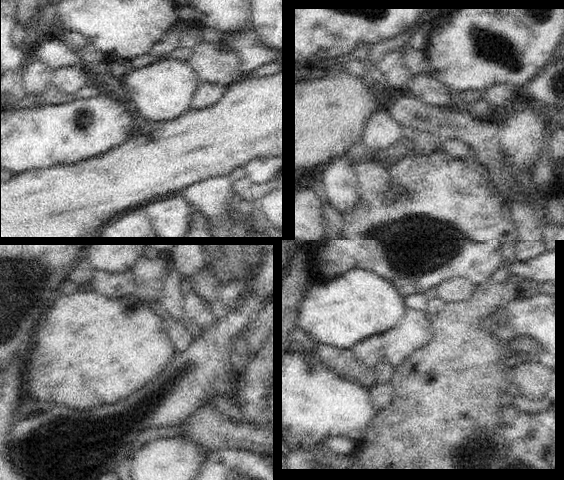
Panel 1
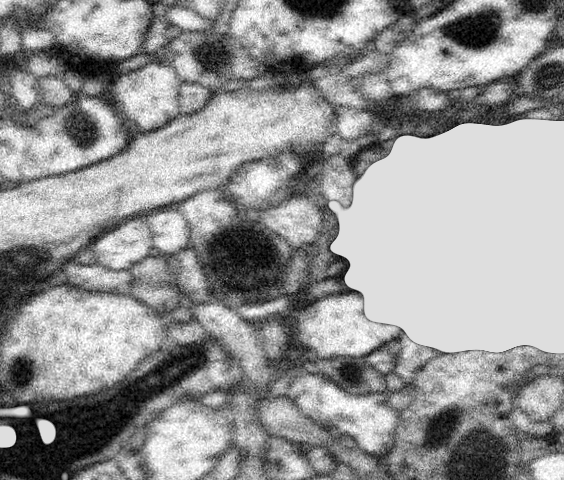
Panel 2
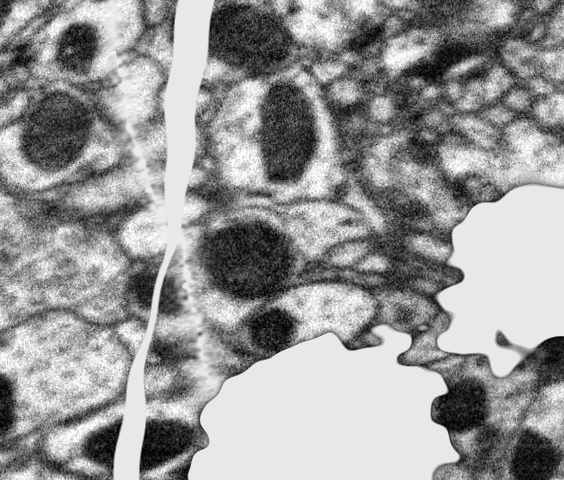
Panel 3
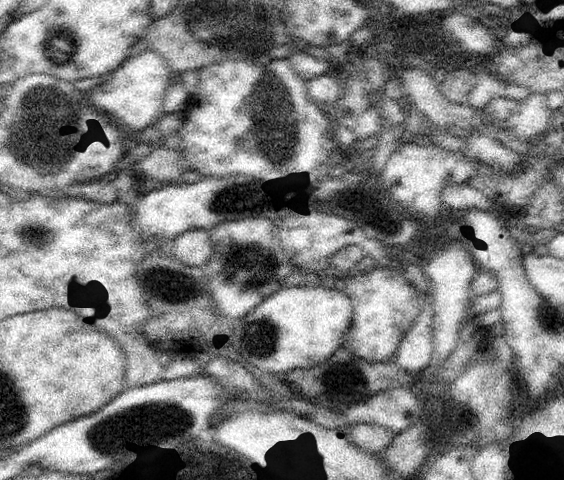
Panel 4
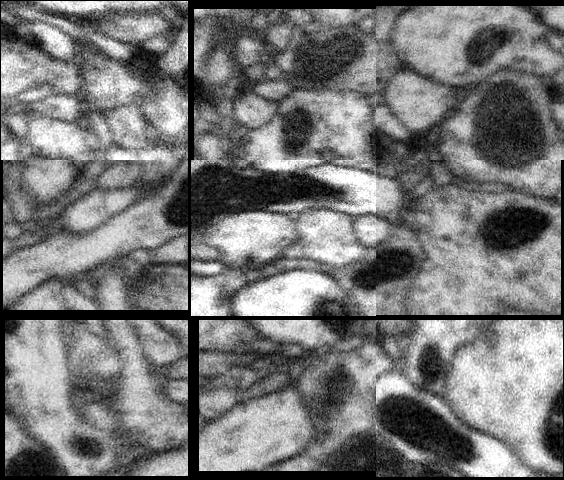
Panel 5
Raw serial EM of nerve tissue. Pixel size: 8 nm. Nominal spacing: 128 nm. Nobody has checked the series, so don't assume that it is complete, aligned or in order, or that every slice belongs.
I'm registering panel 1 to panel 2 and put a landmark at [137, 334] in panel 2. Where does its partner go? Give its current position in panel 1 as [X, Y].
[138, 346]

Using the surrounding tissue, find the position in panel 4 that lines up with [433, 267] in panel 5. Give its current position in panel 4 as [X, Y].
[131, 282]

